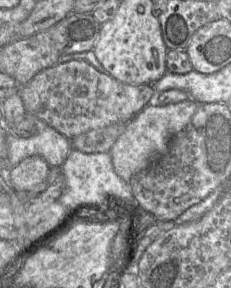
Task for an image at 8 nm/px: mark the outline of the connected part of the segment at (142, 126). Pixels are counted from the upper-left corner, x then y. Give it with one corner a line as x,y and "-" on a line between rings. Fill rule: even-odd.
190,98
165,106
148,104
126,124
125,131
110,150
115,173
129,183
135,174
149,167
167,151
174,136
189,124
197,107
198,103

